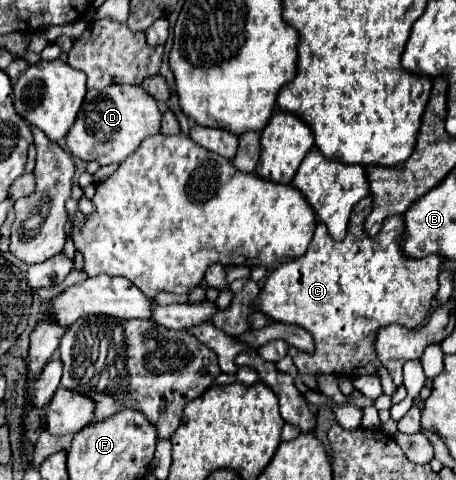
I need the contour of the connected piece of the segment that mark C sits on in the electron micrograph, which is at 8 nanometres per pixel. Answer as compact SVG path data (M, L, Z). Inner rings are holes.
M390 216L384 220L382 230L374 238L366 236L362 228L350 226L346 238L336 242L328 238L326 226L318 224L306 254L280 264L268 276L254 310L264 312L276 322L298 324L314 336L312 354L292 346L288 348L288 354L300 374L376 374L380 376L386 396L396 392L390 374L376 356L376 334L380 328L390 324L400 324L404 328L420 326L430 310L432 298L438 292L440 272L438 256L412 260L402 254L402 232L402 216Z

